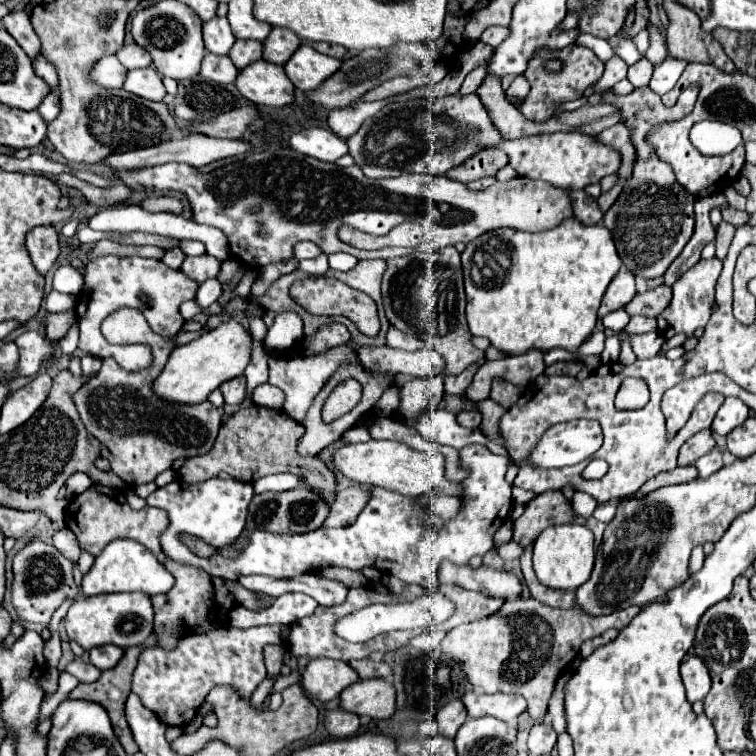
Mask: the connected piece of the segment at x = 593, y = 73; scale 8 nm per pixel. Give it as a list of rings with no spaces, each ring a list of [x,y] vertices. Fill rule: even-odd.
[[[567,46],[561,50],[553,50],[553,48],[539,48],[535,50],[535,54],[529,58],[527,70],[525,70],[525,78],[531,84],[531,92],[527,96],[527,100],[519,106],[519,110],[523,112],[523,116],[527,116],[529,120],[535,122],[543,122],[547,118],[553,116],[551,106],[557,102],[565,102],[565,100],[577,100],[583,96],[585,88],[589,84],[593,84],[599,76],[603,74],[603,62],[595,56],[593,50],[589,48],[581,48],[581,46]],[[547,58],[561,58],[563,60],[563,70],[557,74],[551,74],[543,68],[543,60]]]

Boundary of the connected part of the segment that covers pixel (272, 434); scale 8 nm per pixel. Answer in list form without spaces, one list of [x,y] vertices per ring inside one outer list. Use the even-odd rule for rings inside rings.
[[[257,404],[239,408],[227,422],[223,422],[217,442],[205,456],[189,458],[179,470],[181,480],[197,484],[209,478],[215,478],[219,472],[227,472],[231,478],[245,482],[253,482],[269,474],[291,472],[305,480],[307,488],[321,492],[325,500],[331,500],[335,494],[335,478],[333,472],[319,458],[299,458],[295,448],[299,436],[303,436],[305,428],[291,420],[283,410],[271,410]]]

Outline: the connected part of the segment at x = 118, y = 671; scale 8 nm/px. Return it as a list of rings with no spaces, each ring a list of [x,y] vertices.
[[[141,646],[127,648],[125,656],[119,660],[119,664],[115,668],[105,670],[101,674],[101,678],[93,684],[79,684],[69,694],[69,698],[83,698],[83,700],[97,702],[109,712],[115,736],[119,738],[119,742],[127,754],[133,754],[139,750],[131,736],[129,726],[125,722],[125,714],[123,714],[125,700],[131,692],[131,676],[133,676],[133,668],[137,664],[139,652],[141,652]]]

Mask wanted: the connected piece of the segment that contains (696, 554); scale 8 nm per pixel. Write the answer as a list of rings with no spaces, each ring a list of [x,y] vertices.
[[[702,546],[695,547],[689,560],[689,572],[691,575],[698,572],[702,568],[704,559],[705,554]]]

